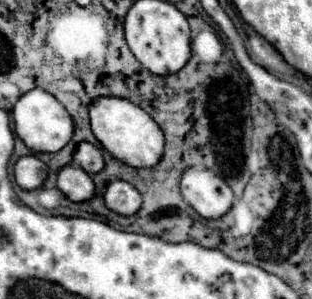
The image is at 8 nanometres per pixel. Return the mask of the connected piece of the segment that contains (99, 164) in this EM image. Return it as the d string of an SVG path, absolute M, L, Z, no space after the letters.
M80 143L76 153L74 153L74 165L82 167L86 173L94 175L98 171L104 169L104 157L102 151L98 147L94 147L92 143Z

